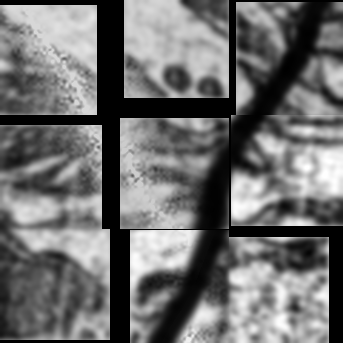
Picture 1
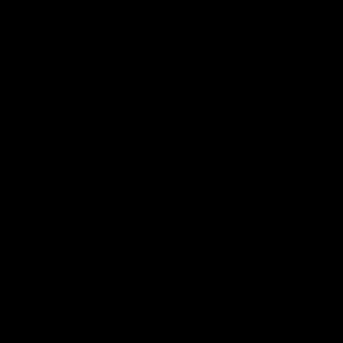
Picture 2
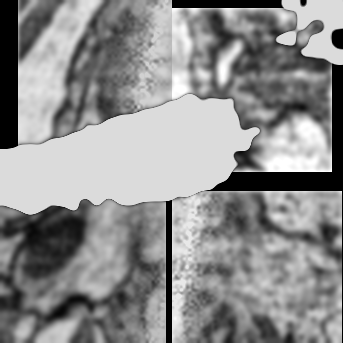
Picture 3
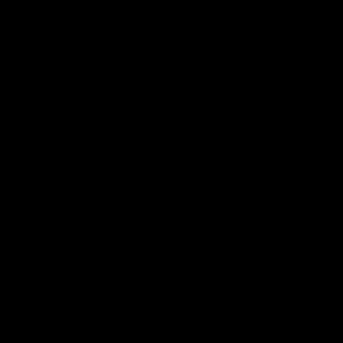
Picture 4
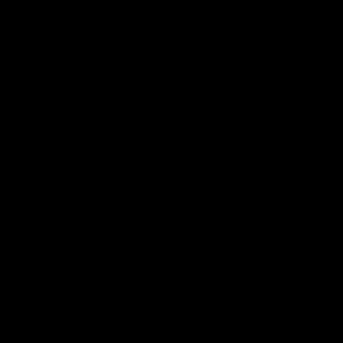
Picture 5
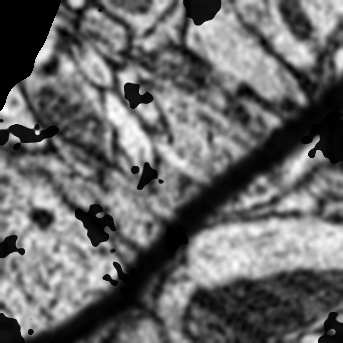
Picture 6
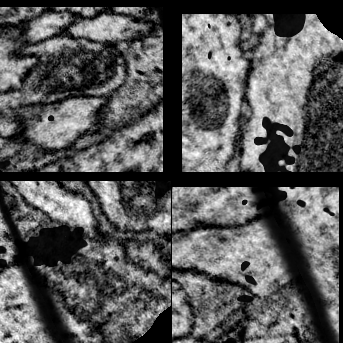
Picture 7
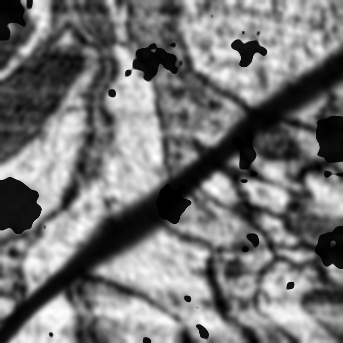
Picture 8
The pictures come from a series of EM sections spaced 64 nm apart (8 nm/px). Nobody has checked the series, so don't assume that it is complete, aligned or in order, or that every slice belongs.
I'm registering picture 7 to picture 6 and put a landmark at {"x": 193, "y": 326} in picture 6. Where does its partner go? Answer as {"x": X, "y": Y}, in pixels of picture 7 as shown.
{"x": 141, "y": 216}

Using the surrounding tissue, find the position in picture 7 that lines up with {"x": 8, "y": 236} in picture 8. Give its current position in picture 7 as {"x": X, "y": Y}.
{"x": 261, "y": 25}

